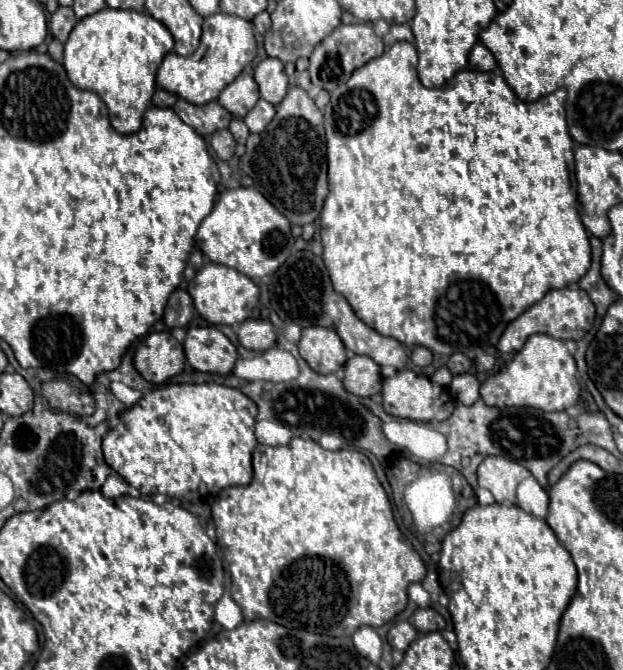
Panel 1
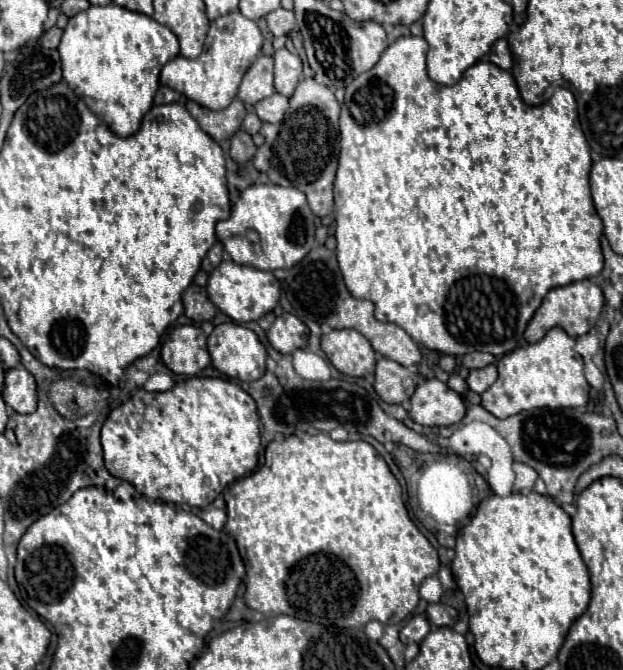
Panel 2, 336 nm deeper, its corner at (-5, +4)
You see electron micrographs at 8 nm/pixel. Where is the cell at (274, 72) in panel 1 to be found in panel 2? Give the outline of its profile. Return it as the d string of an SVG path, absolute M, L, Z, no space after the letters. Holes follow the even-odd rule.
M280 48L274 52L274 88L282 96L292 96L302 78L302 60L298 54Z

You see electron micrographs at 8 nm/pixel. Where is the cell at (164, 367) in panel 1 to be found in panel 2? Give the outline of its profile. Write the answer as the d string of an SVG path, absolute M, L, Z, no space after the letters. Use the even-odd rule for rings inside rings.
M192 324L176 326L162 344L162 362L178 376L196 376L210 364L206 334Z

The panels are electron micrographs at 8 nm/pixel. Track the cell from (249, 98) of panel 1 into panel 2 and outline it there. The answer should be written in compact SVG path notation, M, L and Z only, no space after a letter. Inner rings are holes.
M260 54L256 58L256 62L244 74L244 80L242 80L240 90L238 90L238 98L244 104L256 104L258 100L264 100L264 98L272 96L274 94L272 70L274 70L272 56Z

